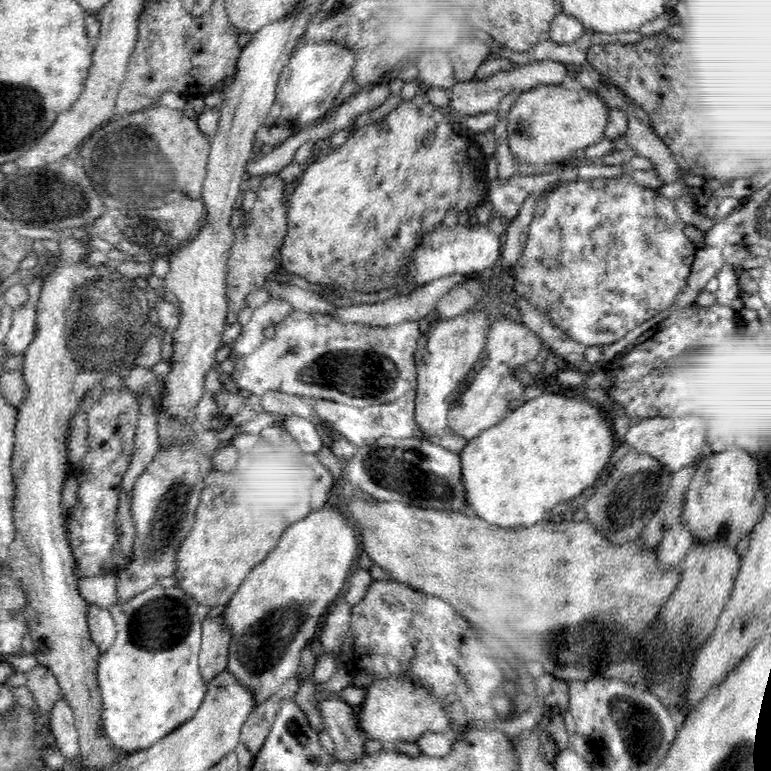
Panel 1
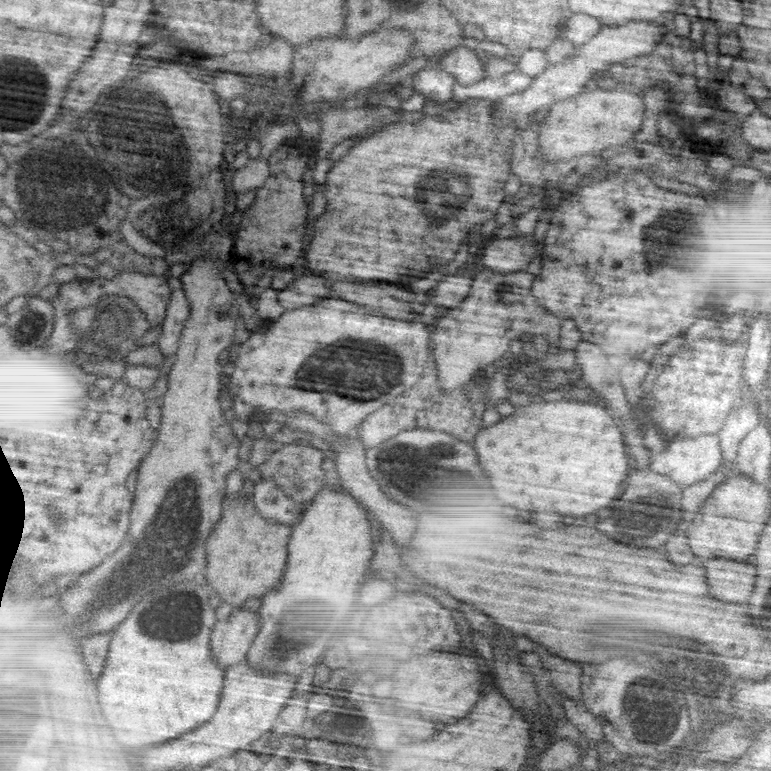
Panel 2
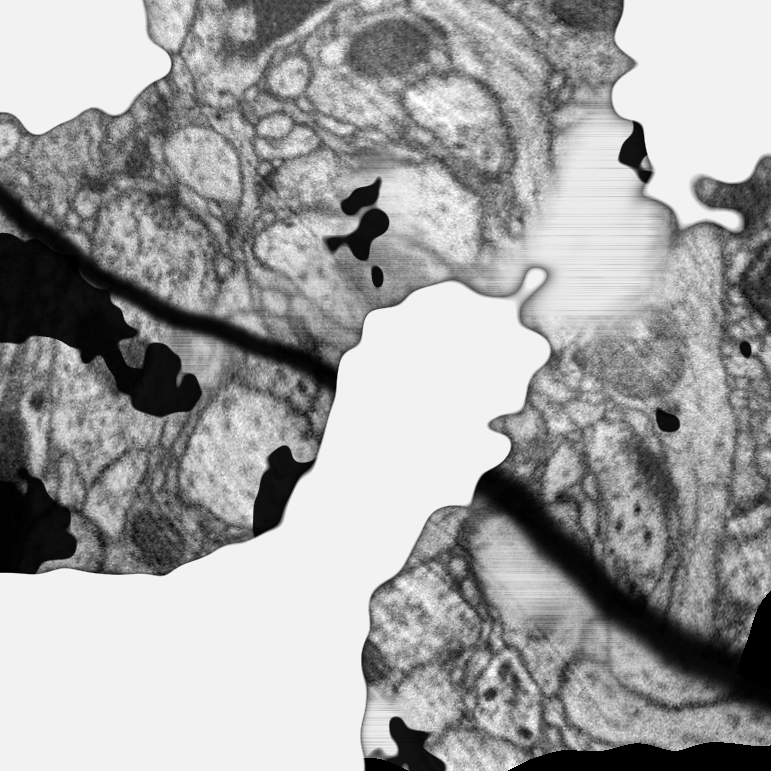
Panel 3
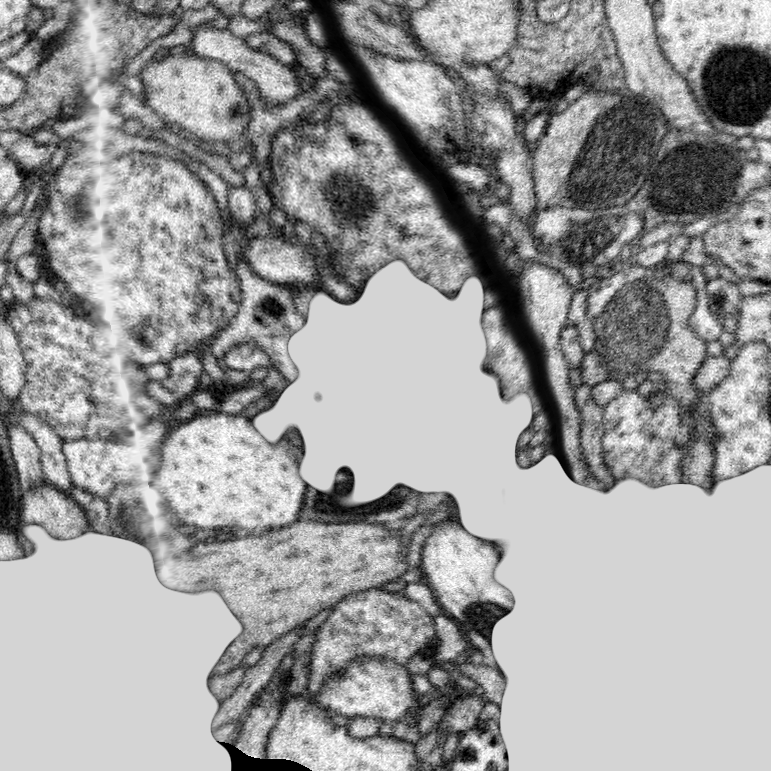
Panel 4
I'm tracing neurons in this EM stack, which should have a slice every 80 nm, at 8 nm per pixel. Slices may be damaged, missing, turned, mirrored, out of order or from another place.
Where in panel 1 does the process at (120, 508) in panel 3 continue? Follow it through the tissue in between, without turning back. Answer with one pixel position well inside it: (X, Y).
(678, 440)

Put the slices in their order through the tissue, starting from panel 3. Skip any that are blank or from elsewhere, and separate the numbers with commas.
3, 1, 4, 2

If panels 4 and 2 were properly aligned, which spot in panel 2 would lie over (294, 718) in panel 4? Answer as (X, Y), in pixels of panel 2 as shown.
(490, 719)

